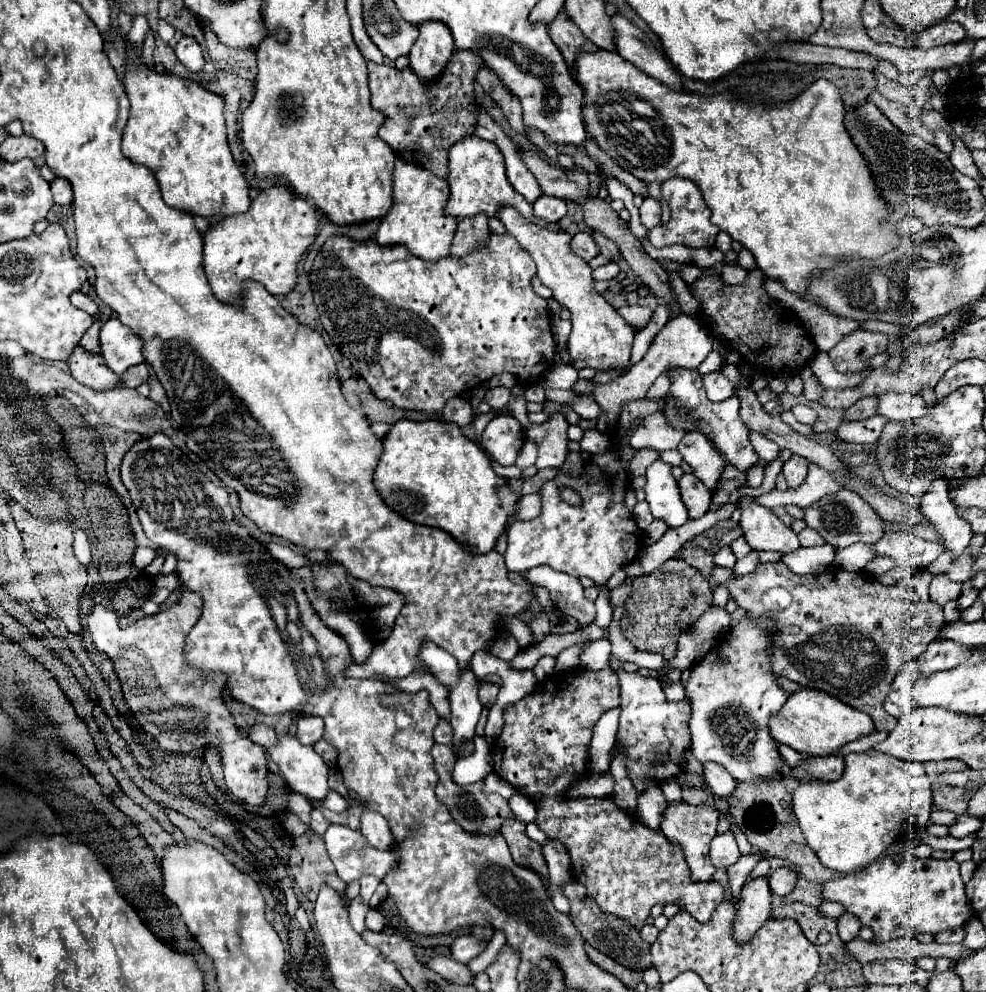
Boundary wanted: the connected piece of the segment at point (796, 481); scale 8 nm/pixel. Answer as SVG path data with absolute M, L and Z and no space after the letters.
M793 455L785 465L783 471L785 481L787 481L787 489L797 489L803 485L805 477L807 477L807 459L801 459L797 455Z

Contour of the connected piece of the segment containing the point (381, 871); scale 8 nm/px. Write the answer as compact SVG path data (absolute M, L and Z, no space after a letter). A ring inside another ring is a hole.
M331 823L323 839L337 875L345 883L359 881L363 875L383 879L385 873L395 867L395 859L389 851L371 847L359 831L353 831L347 825Z

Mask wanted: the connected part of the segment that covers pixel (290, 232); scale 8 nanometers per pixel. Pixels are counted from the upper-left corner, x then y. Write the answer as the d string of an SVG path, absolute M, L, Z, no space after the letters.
M279 183L267 189L261 189L259 195L251 199L251 207L247 213L215 217L203 235L203 265L205 265L207 279L213 287L213 293L221 301L237 303L241 295L241 283L245 279L253 279L265 285L265 289L271 295L287 295L295 285L297 261L313 243L315 231L317 231L315 207L309 205L303 197L295 195L287 185L279 185Z

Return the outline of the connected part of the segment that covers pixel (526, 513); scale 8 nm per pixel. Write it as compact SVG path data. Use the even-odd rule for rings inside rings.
M521 495L517 501L517 519L531 519L537 517L541 511L539 495Z

